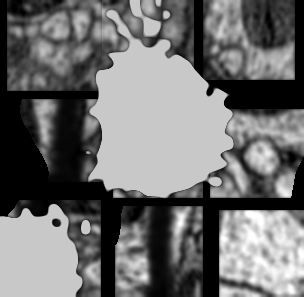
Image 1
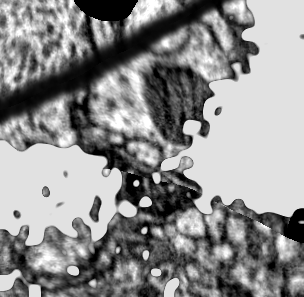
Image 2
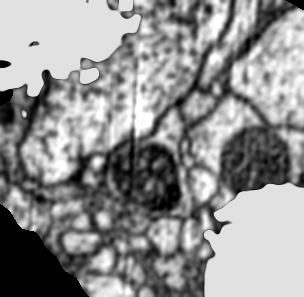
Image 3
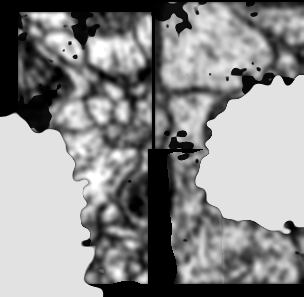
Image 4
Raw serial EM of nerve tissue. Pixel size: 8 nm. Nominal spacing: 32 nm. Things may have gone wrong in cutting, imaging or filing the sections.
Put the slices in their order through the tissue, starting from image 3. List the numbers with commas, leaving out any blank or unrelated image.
3, 4, 1, 2

